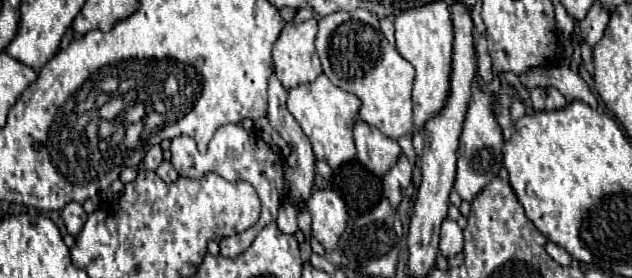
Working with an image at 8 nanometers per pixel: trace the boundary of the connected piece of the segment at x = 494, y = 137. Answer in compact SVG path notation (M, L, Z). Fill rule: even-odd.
M477 76L475 82L473 82L473 100L471 100L469 110L467 110L467 118L465 118L465 126L463 126L463 134L461 134L461 144L459 144L459 150L457 150L455 190L467 202L471 202L481 192L481 188L489 180L493 180L501 170L503 134L501 134L501 128L497 126L493 110L491 110L493 94L479 92L479 88L477 88L479 82L483 82L483 80Z

